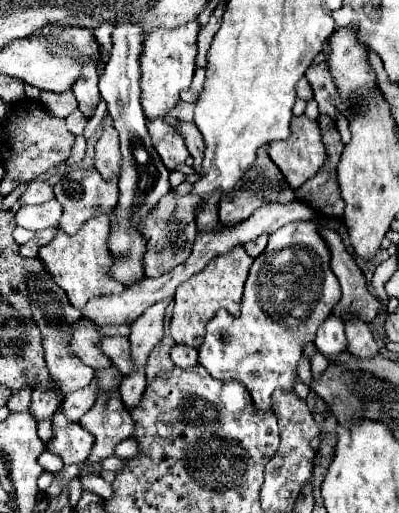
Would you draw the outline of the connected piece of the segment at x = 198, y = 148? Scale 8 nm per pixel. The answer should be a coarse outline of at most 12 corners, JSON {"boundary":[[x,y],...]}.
{"boundary":[[179,121],[193,157],[193,169],[201,169],[205,143],[195,123]]}

